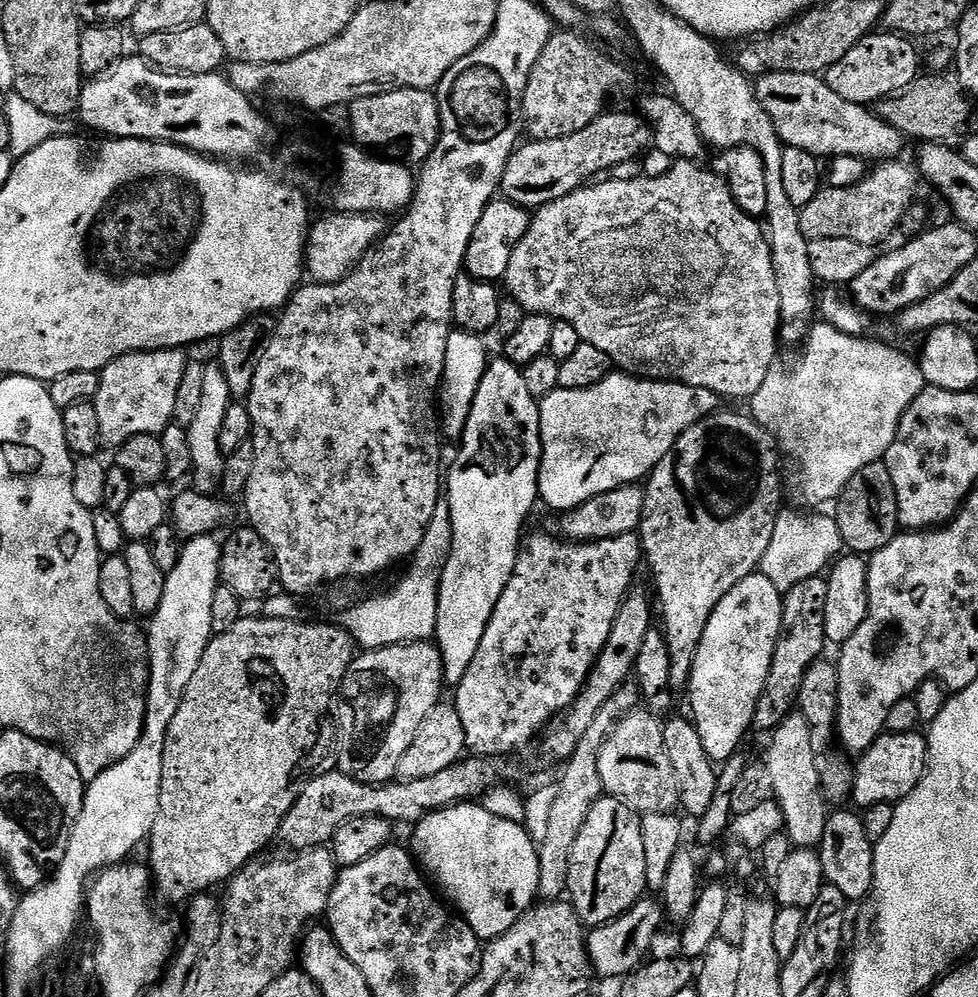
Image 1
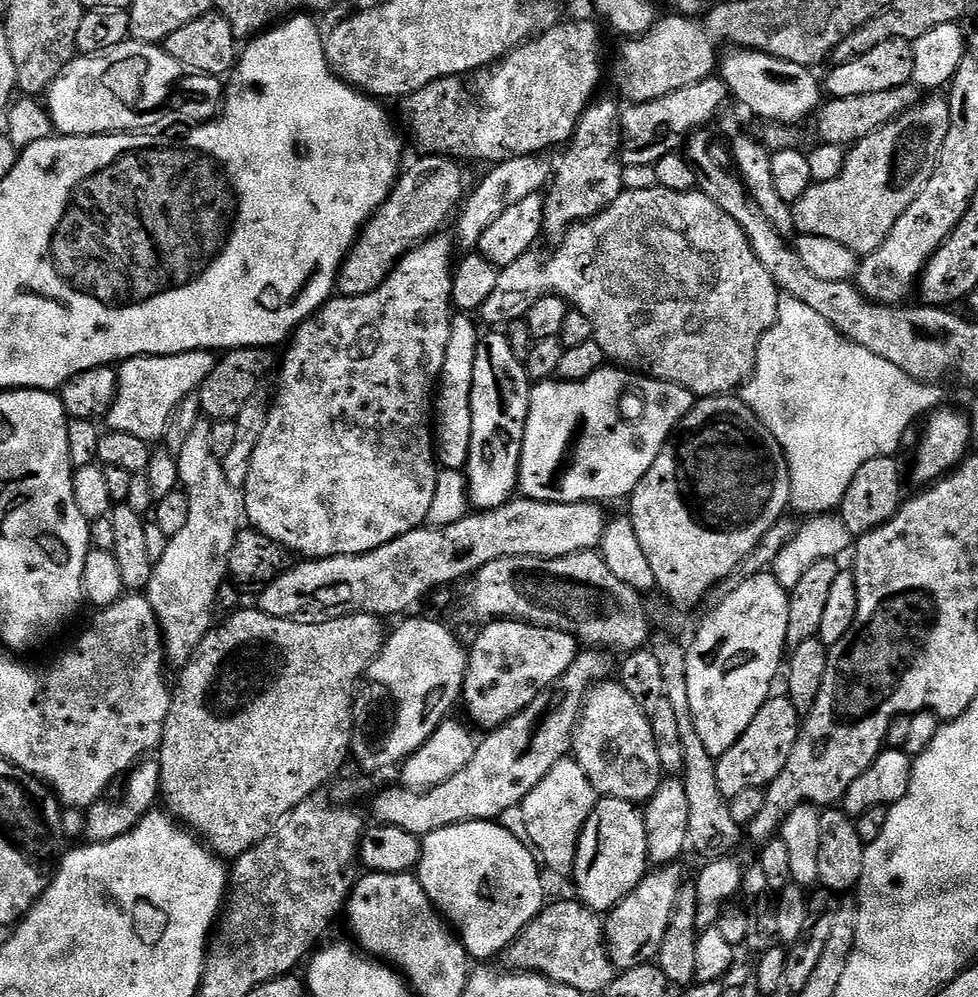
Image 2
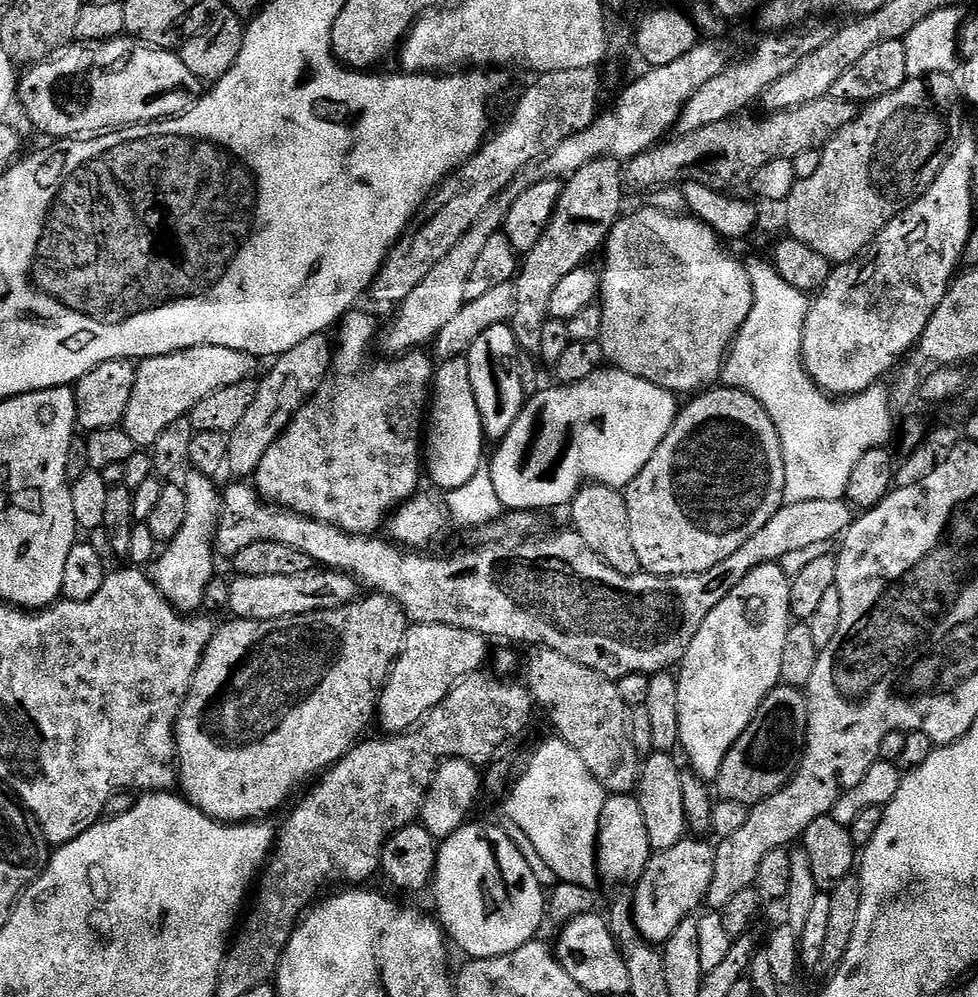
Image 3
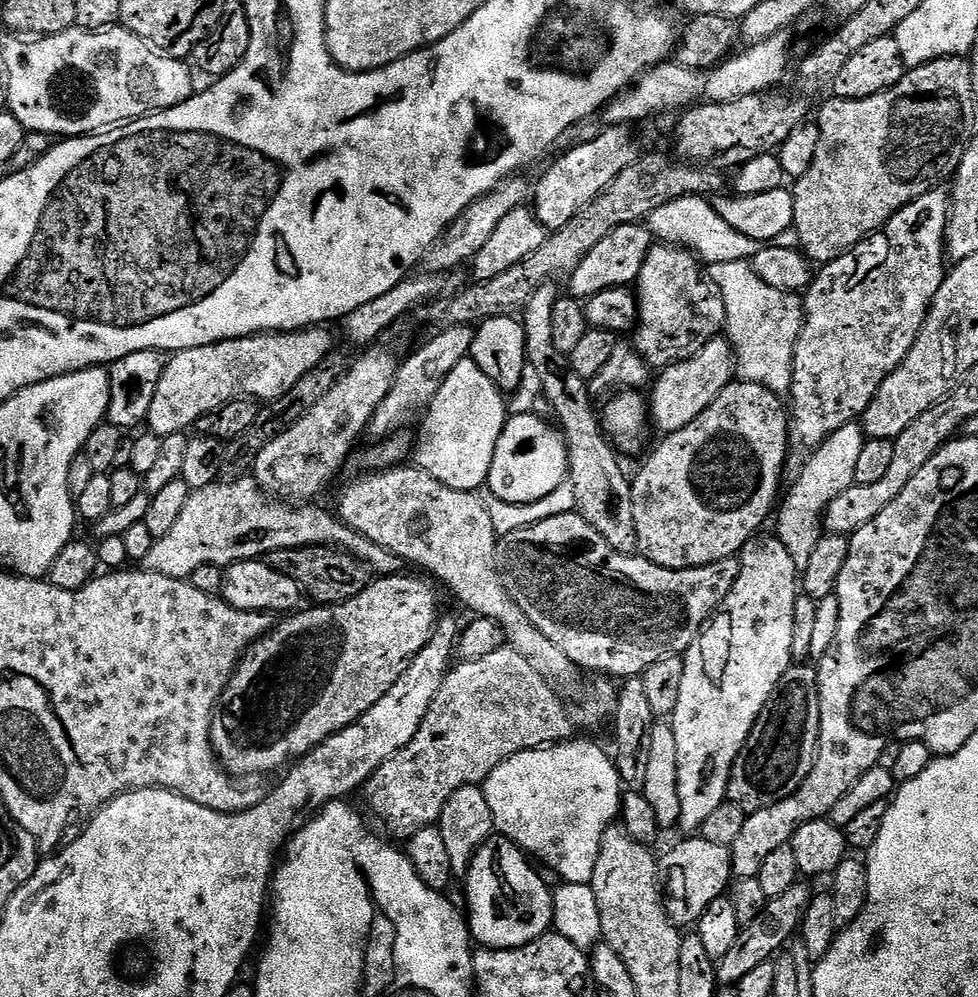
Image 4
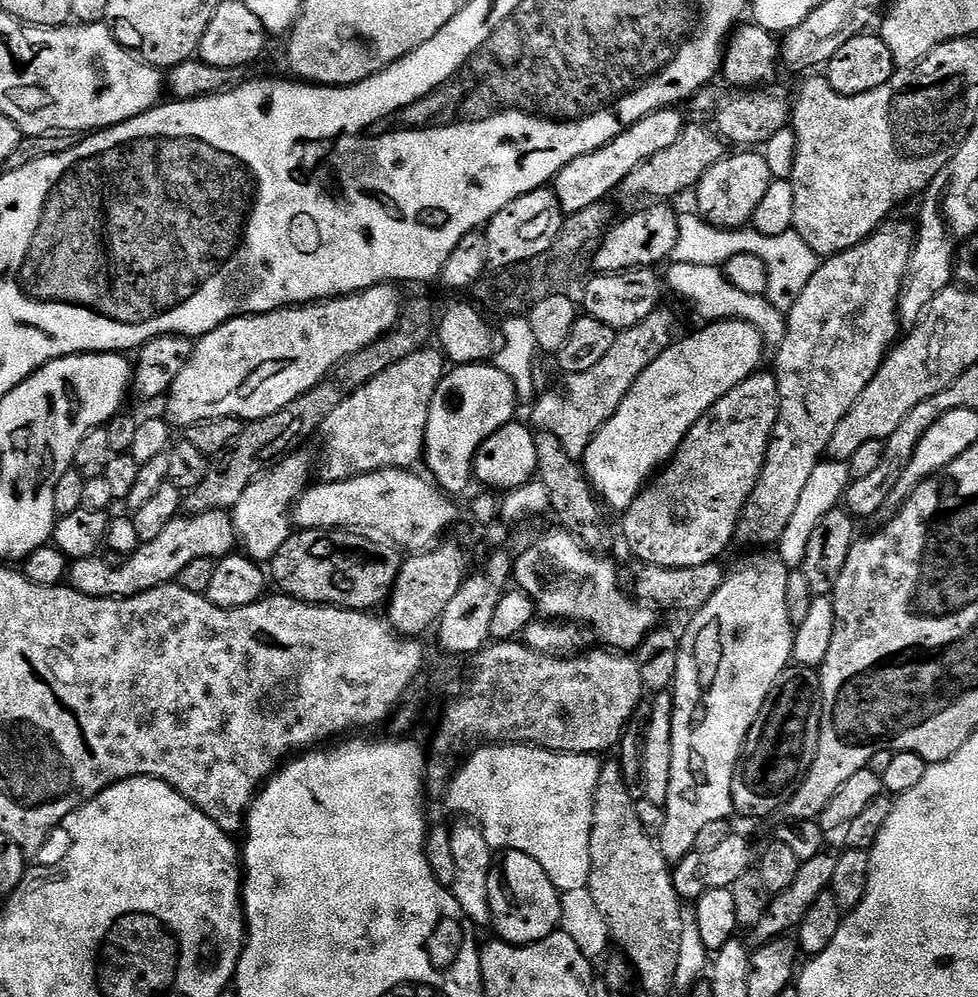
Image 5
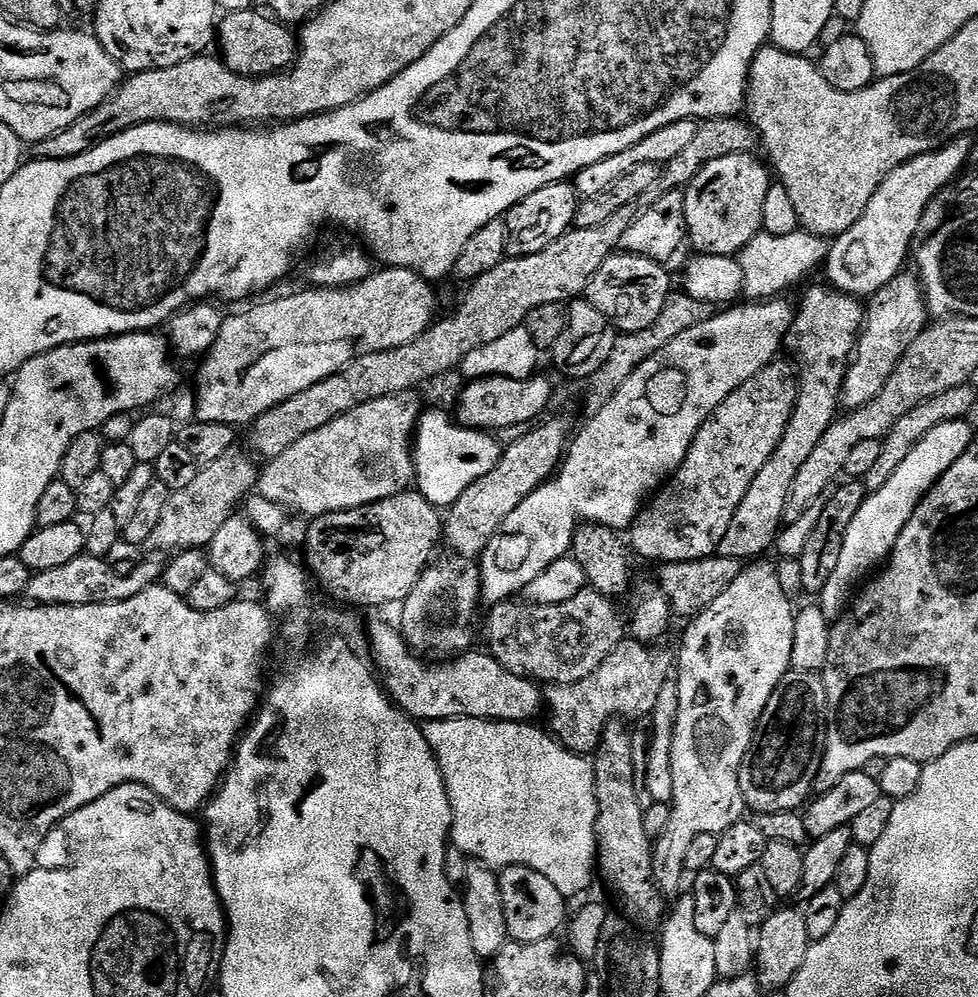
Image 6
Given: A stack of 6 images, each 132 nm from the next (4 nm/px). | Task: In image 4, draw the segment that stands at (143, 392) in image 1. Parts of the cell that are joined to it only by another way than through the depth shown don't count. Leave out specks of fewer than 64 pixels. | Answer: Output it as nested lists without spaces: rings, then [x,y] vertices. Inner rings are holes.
[[[317,326],[298,332],[243,336],[237,340],[223,340],[210,346],[198,346],[175,353],[165,363],[164,373],[158,382],[158,390],[154,390],[154,400],[150,402],[146,421],[147,431],[161,438],[179,432],[187,433],[198,422],[198,418],[218,410],[223,404],[229,404],[232,400],[253,402],[277,400],[286,390],[295,386],[303,376],[323,365],[328,353],[334,348],[332,336],[328,331],[327,327]]]

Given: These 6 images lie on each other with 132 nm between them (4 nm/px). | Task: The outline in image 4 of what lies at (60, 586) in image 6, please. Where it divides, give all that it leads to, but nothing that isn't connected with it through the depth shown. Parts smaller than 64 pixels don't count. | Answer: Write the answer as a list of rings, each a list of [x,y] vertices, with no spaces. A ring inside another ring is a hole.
[[[225,479],[205,488],[189,491],[186,506],[182,506],[182,514],[178,514],[178,522],[174,522],[174,530],[170,530],[170,534],[162,538],[153,540],[150,554],[146,554],[142,561],[143,567],[154,574],[162,574],[175,580],[188,580],[194,574],[194,570],[198,570],[198,566],[213,564],[225,569],[229,564],[236,564],[239,560],[259,560],[267,557],[269,552],[287,548],[335,548],[355,556],[377,577],[394,576],[401,571],[402,562],[393,552],[370,542],[362,533],[355,532],[350,526],[343,524],[339,516],[331,511],[328,513],[322,508],[312,508],[316,506],[289,506],[284,502],[273,502],[256,485],[255,479],[247,479]]]

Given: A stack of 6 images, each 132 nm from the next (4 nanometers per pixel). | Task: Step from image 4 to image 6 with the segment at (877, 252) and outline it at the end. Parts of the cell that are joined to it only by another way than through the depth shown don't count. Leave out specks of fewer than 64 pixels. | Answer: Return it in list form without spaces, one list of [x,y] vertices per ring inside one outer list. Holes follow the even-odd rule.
[[[831,286],[824,288],[812,288],[804,296],[800,308],[795,309],[792,317],[792,325],[788,335],[784,338],[783,347],[787,355],[794,361],[798,369],[798,387],[796,390],[796,405],[794,414],[786,426],[786,434],[782,434],[782,442],[770,454],[770,462],[758,470],[758,478],[750,482],[750,490],[746,490],[746,498],[742,498],[738,510],[734,510],[734,518],[730,521],[730,530],[726,530],[726,538],[722,538],[718,552],[725,560],[739,560],[741,562],[752,562],[760,556],[768,547],[777,543],[778,537],[784,524],[784,511],[786,502],[790,498],[790,486],[794,486],[794,478],[798,475],[798,470],[810,458],[814,451],[814,446],[818,446],[822,434],[832,425],[833,420],[837,419],[838,411],[841,407],[840,391],[842,382],[846,378],[848,362],[856,350],[856,341],[860,334],[860,329],[864,326],[865,305],[857,297],[846,296],[843,292],[837,292]]]

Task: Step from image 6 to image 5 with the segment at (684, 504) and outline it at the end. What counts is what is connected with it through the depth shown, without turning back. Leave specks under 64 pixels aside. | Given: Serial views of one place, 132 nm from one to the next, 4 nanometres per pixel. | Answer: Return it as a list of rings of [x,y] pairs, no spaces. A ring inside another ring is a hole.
[[[765,370],[757,371],[755,376],[746,378],[746,382],[734,386],[734,390],[727,392],[725,396],[690,429],[684,441],[678,446],[675,456],[668,461],[663,471],[645,487],[644,491],[636,495],[634,502],[629,506],[627,512],[623,513],[624,540],[628,543],[629,550],[637,556],[637,561],[653,564],[659,568],[689,568],[690,566],[702,566],[703,564],[711,564],[719,561],[721,559],[719,556],[722,555],[728,547],[733,547],[736,539],[736,527],[740,521],[740,516],[744,512],[746,502],[750,498],[750,494],[762,474],[762,466],[768,453],[768,443],[772,440],[772,431],[774,430],[776,419],[780,413],[780,391],[778,390],[778,382],[771,371],[764,371]]]

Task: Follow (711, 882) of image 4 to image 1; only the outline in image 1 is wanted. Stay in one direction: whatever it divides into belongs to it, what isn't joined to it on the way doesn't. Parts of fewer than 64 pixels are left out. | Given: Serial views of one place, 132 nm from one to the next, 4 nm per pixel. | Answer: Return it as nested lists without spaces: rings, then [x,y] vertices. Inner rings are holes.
[[[645,898],[639,900],[626,914],[622,914],[609,924],[593,927],[587,933],[588,937],[588,960],[592,964],[592,971],[597,977],[605,976],[612,980],[632,975],[641,964],[649,959],[648,951],[660,932],[660,927],[665,927],[666,917],[659,899]]]

